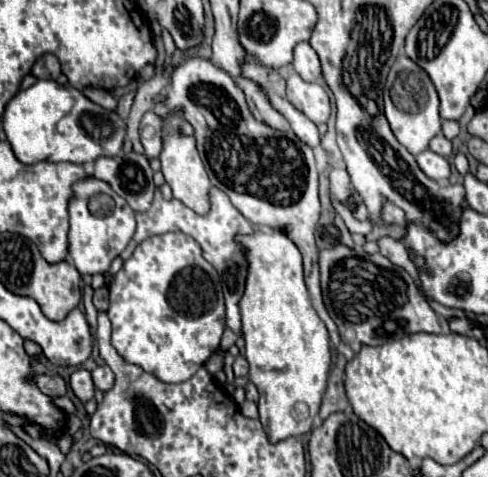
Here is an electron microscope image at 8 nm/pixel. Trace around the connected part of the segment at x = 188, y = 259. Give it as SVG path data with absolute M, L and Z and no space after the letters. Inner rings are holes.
M166 232L150 236L136 246L134 254L124 262L120 272L110 282L112 346L118 354L154 374L162 382L184 382L218 350L224 332L224 298L220 276L210 262L204 260L200 246L184 232Z

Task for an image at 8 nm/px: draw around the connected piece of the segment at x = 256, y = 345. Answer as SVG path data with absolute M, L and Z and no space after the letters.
M282 230L270 232L254 232L248 236L240 236L238 242L246 250L248 258L248 278L246 290L240 300L242 312L242 332L244 332L245 358L250 362L250 380L256 384L260 392L258 400L258 416L262 428L272 444L286 440L290 436L302 436L312 430L314 416L320 410L322 396L326 392L328 372L330 372L330 338L324 322L318 318L316 310L312 308L310 294L304 284L302 274L302 256L300 250L286 238Z

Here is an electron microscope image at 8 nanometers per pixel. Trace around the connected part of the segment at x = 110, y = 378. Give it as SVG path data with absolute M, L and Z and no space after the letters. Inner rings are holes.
M106 364L92 370L92 378L94 378L94 386L98 390L102 390L102 392L106 392L106 390L110 390L114 386L114 374Z

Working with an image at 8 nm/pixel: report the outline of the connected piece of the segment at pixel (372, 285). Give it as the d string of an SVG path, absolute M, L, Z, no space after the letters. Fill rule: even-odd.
M336 244L320 250L318 264L326 310L336 322L342 342L354 352L358 352L362 344L376 346L414 332L440 334L440 322L430 304L418 292L412 276L404 268L394 266L380 252L358 254L344 244Z

